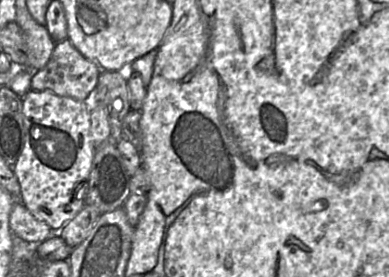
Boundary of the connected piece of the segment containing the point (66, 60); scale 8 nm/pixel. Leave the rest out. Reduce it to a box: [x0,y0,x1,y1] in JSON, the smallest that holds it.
[31,38,101,101]

